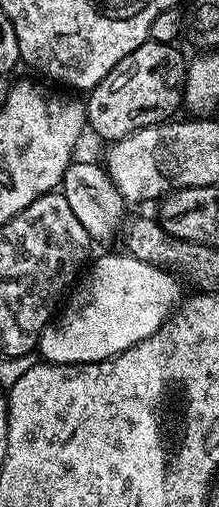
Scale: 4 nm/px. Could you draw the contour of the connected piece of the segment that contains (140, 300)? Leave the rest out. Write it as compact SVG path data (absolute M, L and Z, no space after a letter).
M129 254L96 260L90 268L94 274L90 304L70 316L62 312L38 337L36 352L47 364L94 364L94 356L103 360L116 357L161 328L179 303L179 281L173 272Z

